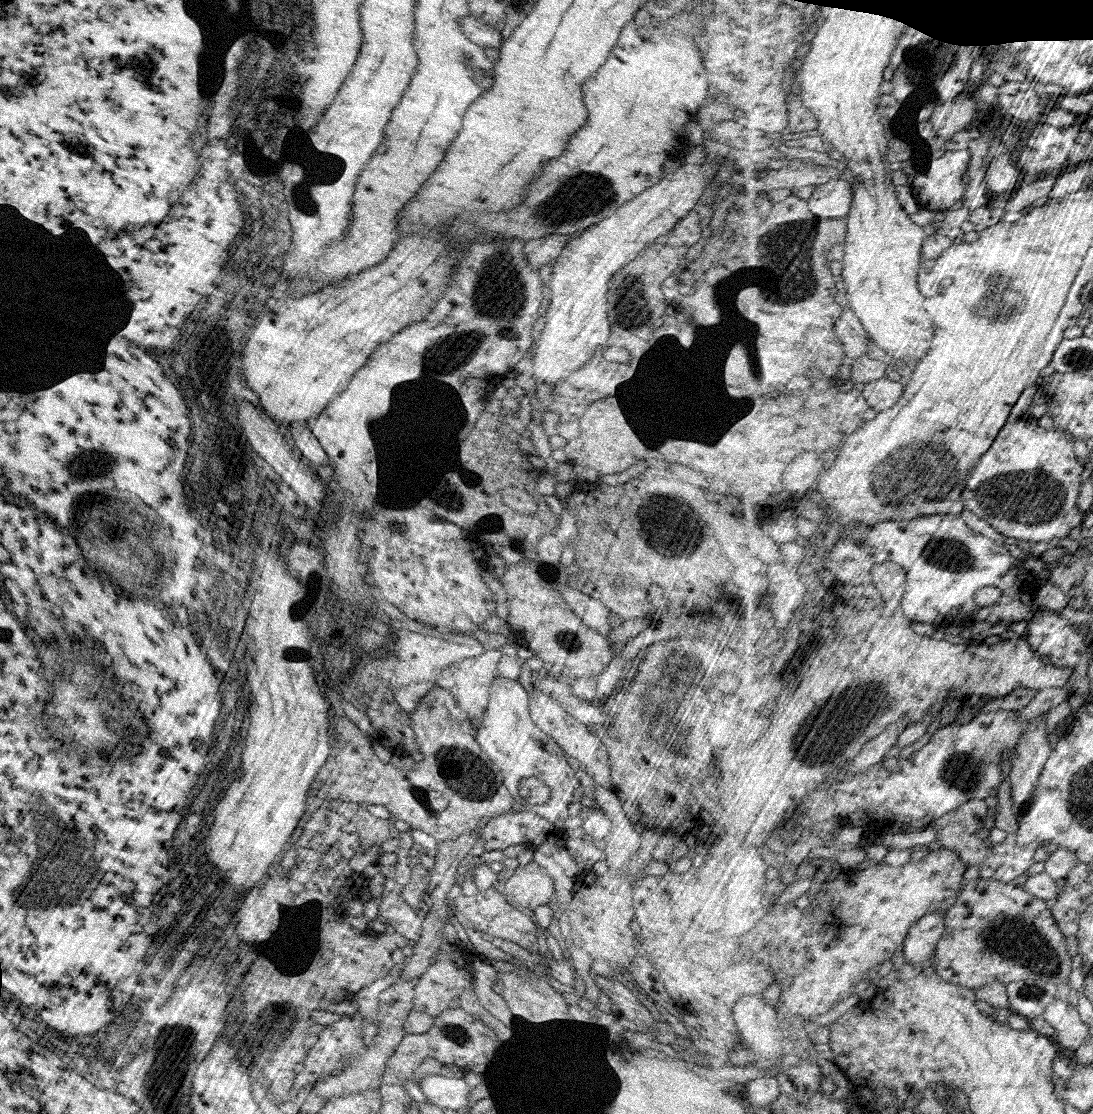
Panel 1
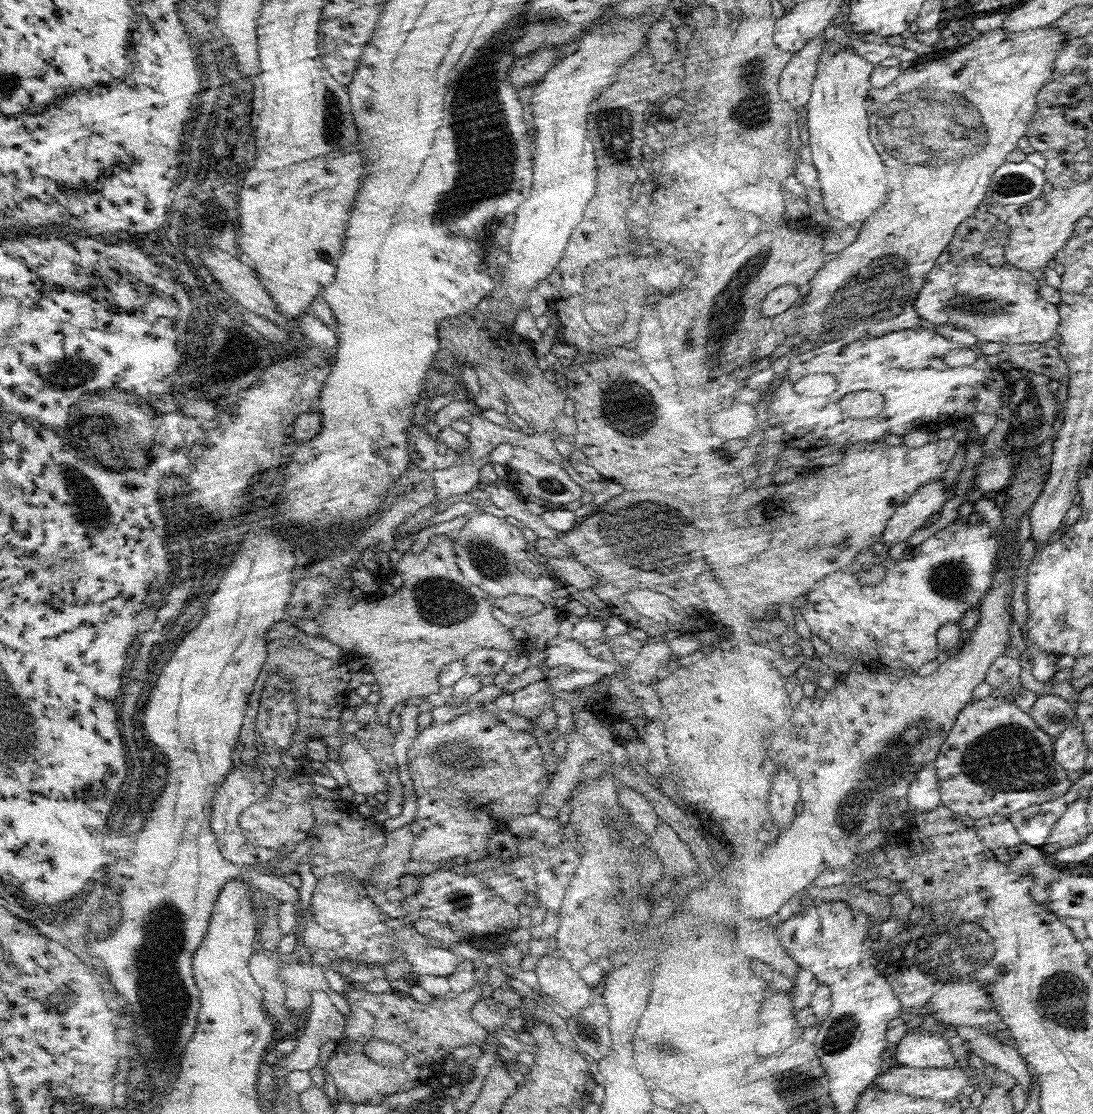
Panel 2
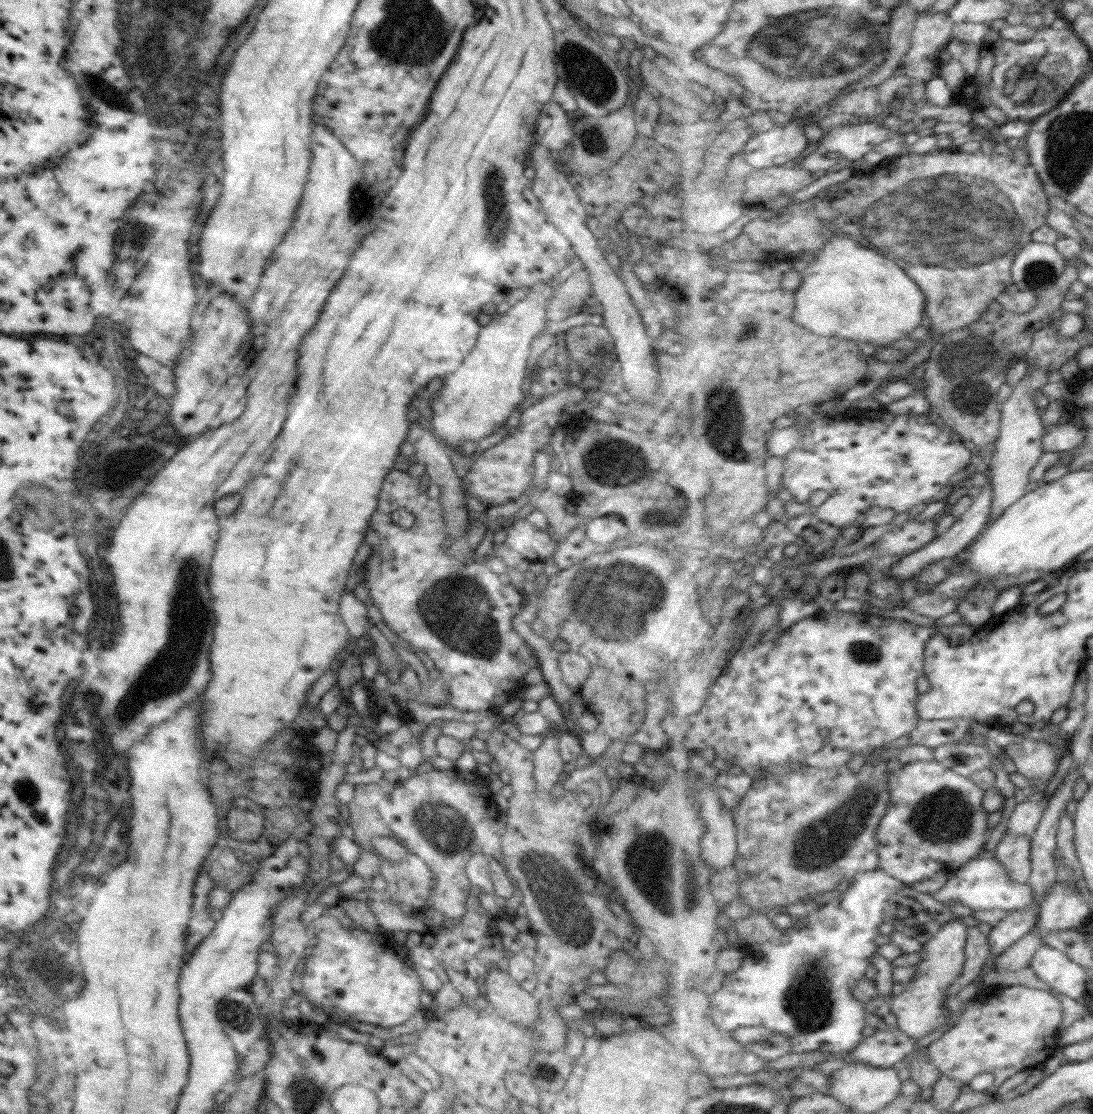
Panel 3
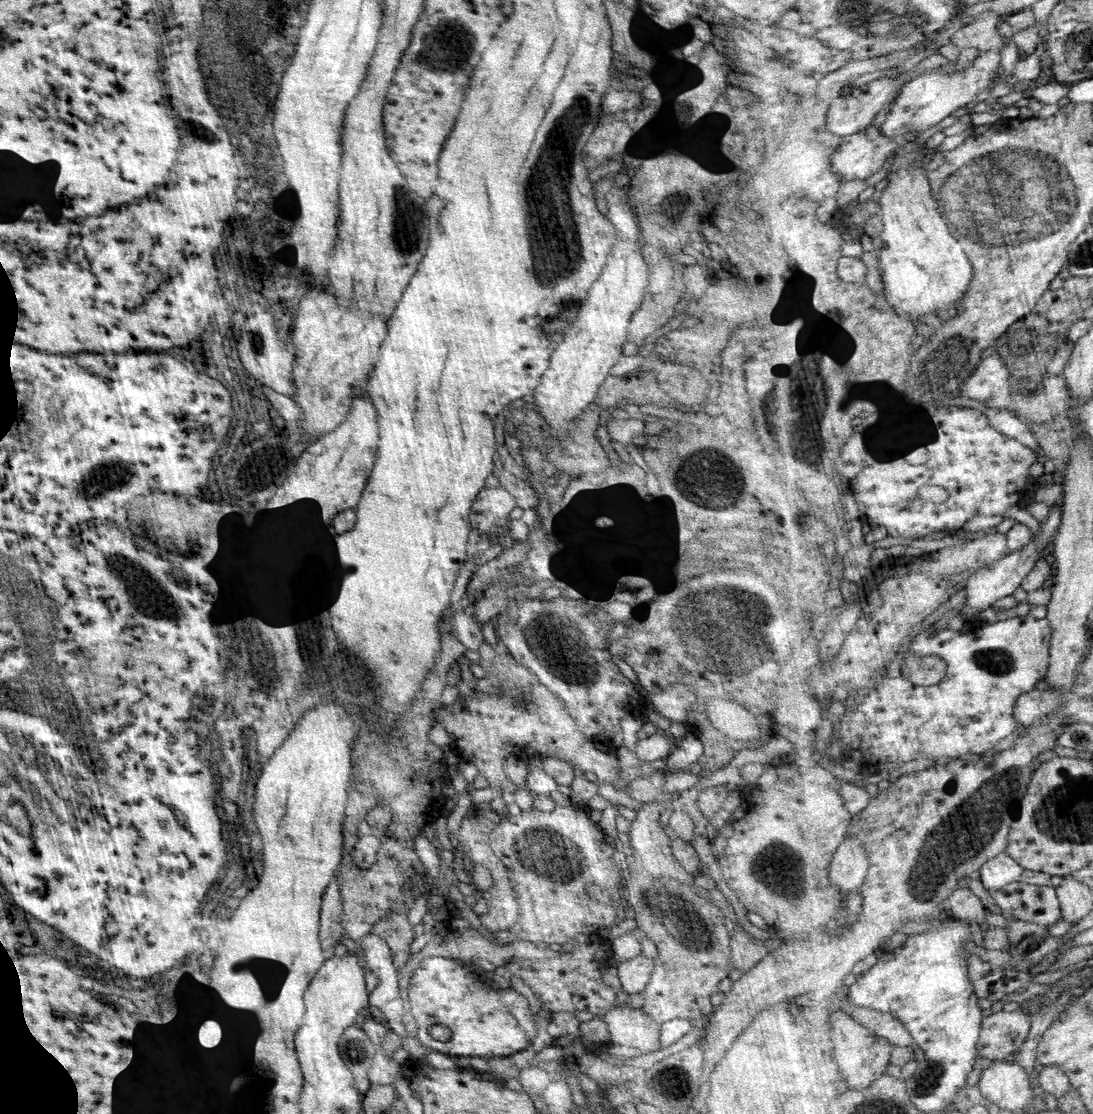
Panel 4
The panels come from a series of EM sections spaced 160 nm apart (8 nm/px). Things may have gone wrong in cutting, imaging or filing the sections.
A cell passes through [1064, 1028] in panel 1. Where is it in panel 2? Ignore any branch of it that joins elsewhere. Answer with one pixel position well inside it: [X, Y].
[1072, 830]

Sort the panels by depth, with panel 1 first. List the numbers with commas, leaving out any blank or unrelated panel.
1, 2, 4, 3

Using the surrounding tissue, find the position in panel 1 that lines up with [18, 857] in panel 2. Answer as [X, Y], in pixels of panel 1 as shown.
[47, 978]

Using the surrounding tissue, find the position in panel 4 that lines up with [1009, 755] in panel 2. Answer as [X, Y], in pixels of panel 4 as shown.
[1088, 810]

